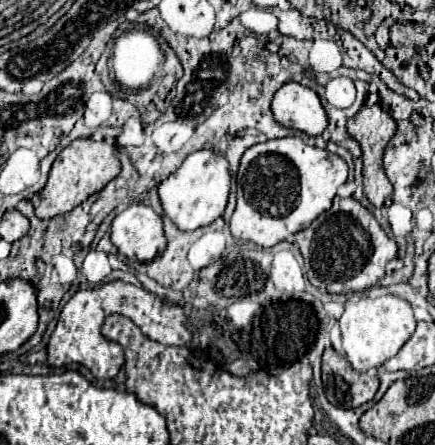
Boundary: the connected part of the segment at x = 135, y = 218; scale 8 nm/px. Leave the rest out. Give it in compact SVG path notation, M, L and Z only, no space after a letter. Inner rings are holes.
M140 202L128 204L114 218L112 230L110 230L110 240L120 250L120 254L124 254L130 260L134 260L134 256L136 256L138 262L150 262L150 260L154 260L154 256L160 256L166 250L166 236L164 236L162 218L148 204L140 204Z

